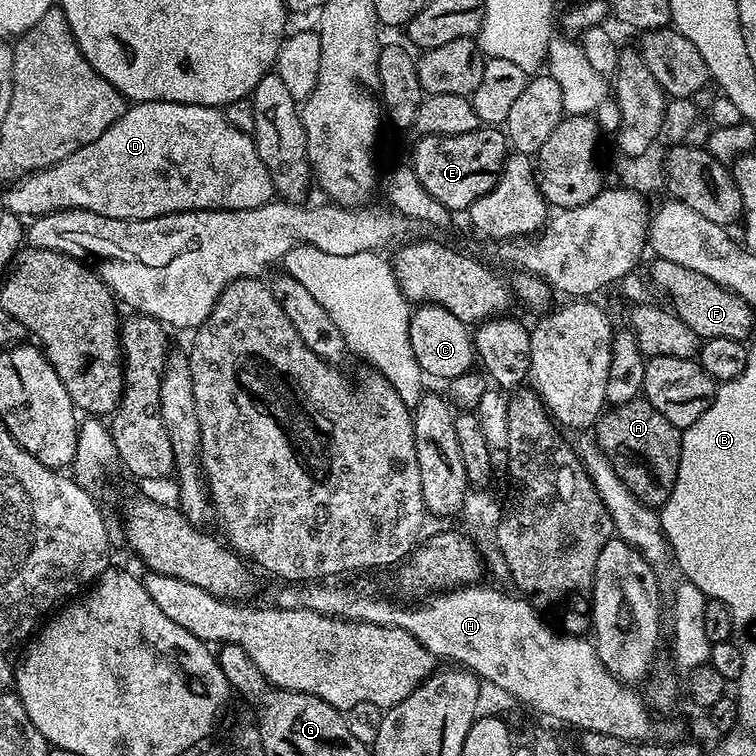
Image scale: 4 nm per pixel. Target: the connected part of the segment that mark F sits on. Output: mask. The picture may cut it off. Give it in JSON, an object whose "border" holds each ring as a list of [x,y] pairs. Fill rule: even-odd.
{"border":[[[657,258],[652,262],[651,287],[656,287],[669,300],[667,303],[671,311],[675,312],[678,318],[682,318],[682,322],[686,322],[686,326],[690,326],[690,330],[694,330],[694,334],[700,337],[701,341],[710,338],[734,338],[744,342],[750,338],[748,336],[752,330],[755,313],[744,299],[677,262]]]}

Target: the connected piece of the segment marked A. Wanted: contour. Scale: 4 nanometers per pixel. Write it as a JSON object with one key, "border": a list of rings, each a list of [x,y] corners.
{"border":[[[637,398],[609,407],[601,415],[594,425],[594,437],[602,454],[609,459],[614,473],[625,484],[630,494],[634,495],[642,503],[647,504],[652,509],[659,509],[670,498],[670,490],[674,490],[674,482],[678,474],[678,462],[680,461],[680,438],[681,429],[676,428],[650,402],[643,398]]]}

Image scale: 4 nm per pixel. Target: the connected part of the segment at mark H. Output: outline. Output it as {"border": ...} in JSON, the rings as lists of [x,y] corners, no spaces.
{"border":[[[288,582],[276,592],[275,607],[286,610],[314,610],[323,616],[337,616],[340,620],[353,620],[359,624],[377,624],[406,630],[414,634],[426,650],[437,661],[451,662],[476,673],[481,681],[493,684],[504,692],[509,692],[516,700],[537,708],[544,716],[552,720],[561,720],[564,724],[573,724],[581,733],[597,732],[610,734],[629,742],[648,742],[656,732],[657,721],[649,711],[643,695],[636,692],[631,683],[612,676],[596,653],[596,645],[591,639],[579,640],[576,636],[559,636],[552,628],[544,625],[545,617],[519,595],[507,596],[496,588],[480,588],[479,583],[467,586],[453,586],[429,595],[421,604],[412,604],[403,608],[376,592],[367,592],[364,588],[335,588],[332,582]]]}

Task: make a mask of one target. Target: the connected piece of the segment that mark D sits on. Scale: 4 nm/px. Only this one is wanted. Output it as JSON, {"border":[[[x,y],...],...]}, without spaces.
{"border":[[[142,100],[125,107],[124,113],[118,118],[118,122],[114,122],[114,126],[110,126],[110,130],[106,130],[106,134],[102,134],[102,138],[94,138],[94,142],[74,150],[74,154],[62,158],[62,162],[52,164],[48,168],[43,168],[41,172],[31,172],[29,176],[24,176],[20,180],[15,181],[9,188],[12,189],[4,196],[4,200],[2,200],[3,207],[9,208],[15,216],[21,218],[35,218],[45,213],[58,213],[64,208],[81,208],[87,212],[102,214],[106,218],[145,220],[146,218],[158,218],[159,216],[174,214],[175,212],[207,212],[209,210],[233,212],[234,210],[250,210],[251,208],[257,208],[269,203],[274,196],[272,179],[266,170],[266,166],[262,166],[262,158],[258,158],[256,141],[252,139],[249,133],[235,129],[227,121],[225,113],[221,109],[207,108],[197,104],[162,102],[161,100]]]}

